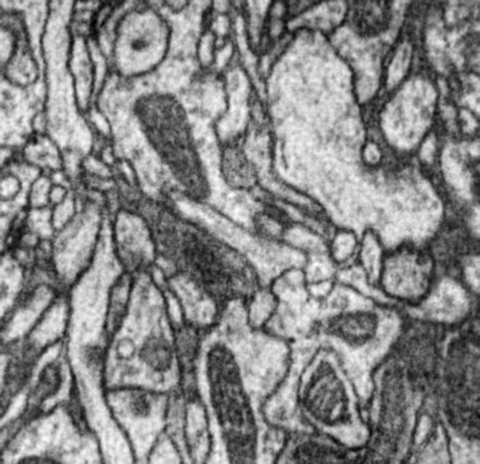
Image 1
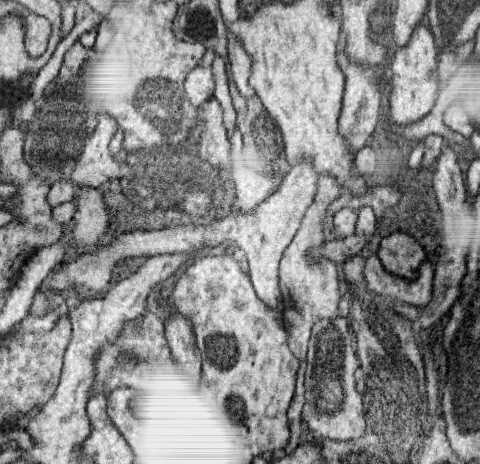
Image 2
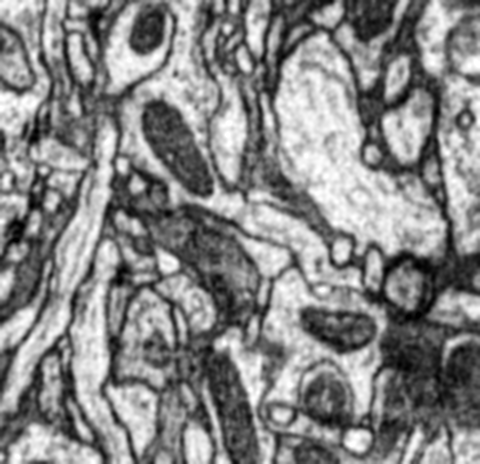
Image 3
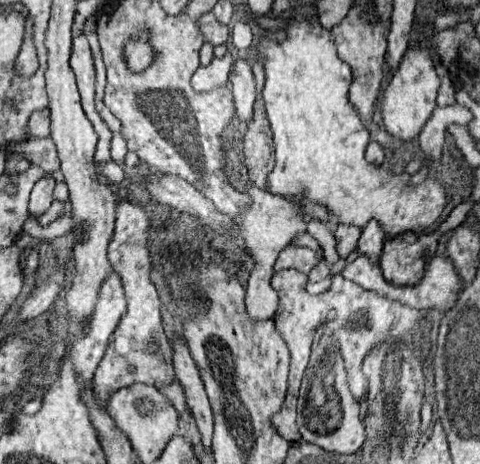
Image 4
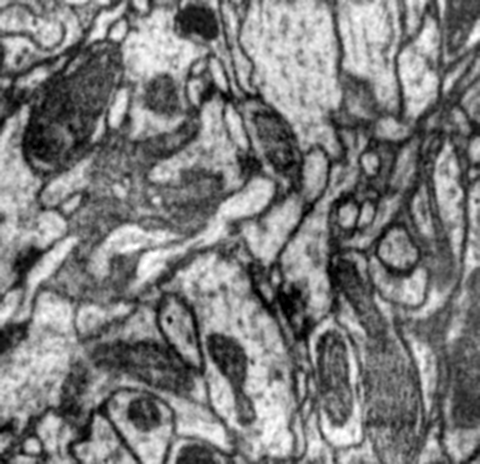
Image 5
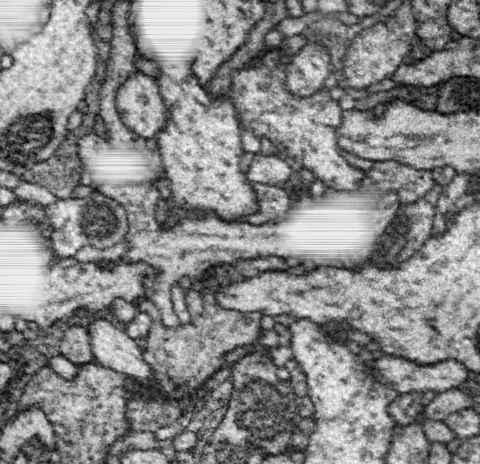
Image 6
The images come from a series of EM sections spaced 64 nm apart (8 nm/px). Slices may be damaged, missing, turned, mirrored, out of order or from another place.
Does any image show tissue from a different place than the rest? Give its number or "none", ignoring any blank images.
6

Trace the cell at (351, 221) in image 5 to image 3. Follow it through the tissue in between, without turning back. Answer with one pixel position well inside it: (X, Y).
(341, 251)

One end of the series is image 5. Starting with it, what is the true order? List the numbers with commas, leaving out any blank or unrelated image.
5, 2, 4, 1, 3

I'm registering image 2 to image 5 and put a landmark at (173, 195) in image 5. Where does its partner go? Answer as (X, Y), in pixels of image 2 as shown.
(174, 195)

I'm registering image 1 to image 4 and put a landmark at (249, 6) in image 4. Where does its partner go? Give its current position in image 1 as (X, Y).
(248, 4)

